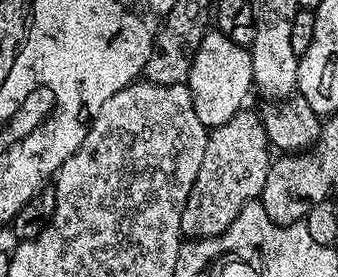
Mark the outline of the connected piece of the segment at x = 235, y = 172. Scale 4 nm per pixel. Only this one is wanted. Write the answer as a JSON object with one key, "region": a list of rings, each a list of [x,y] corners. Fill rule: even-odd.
{"region":[[[241,109],[226,125],[211,128],[206,153],[202,156],[202,165],[198,169],[198,177],[194,177],[194,185],[190,189],[190,197],[186,197],[186,205],[182,209],[181,236],[185,240],[209,239],[215,235],[221,235],[242,213],[247,203],[259,200],[262,189],[266,185],[268,169],[272,165],[273,156],[268,155],[270,144],[268,134],[264,132],[264,125],[259,114]]]}

